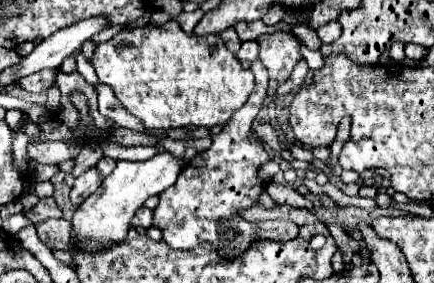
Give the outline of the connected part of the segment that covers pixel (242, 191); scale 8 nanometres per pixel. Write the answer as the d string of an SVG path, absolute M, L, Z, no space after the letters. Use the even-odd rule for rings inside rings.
M249 40L241 44L241 50L237 52L239 60L249 60L251 72L255 74L255 88L245 102L243 108L239 108L231 120L223 126L223 130L215 136L211 136L213 144L209 150L195 154L179 174L173 188L163 190L159 194L159 206L153 210L153 226L161 228L163 240L171 248L187 250L197 246L199 242L215 242L219 254L223 258L233 258L235 254L241 254L247 250L251 242L257 240L279 240L287 242L297 238L299 226L295 222L263 222L259 226L245 222L239 216L239 210L249 208L257 202L259 194L263 192L263 182L257 178L257 170L269 160L269 154L265 148L251 136L251 122L257 116L257 112L263 106L263 100L267 96L267 70L257 60L257 42Z

